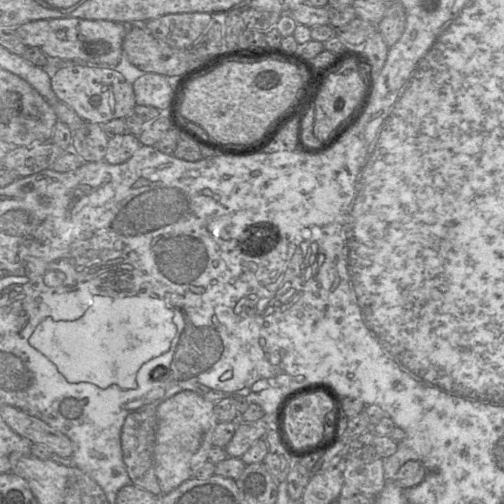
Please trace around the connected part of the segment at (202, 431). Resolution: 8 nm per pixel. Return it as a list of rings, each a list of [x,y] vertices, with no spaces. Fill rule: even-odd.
[[[184,390],[166,399],[156,408],[157,425],[153,447],[154,471],[162,494],[176,489],[193,477],[193,473],[205,461],[212,444],[214,429],[218,423],[214,403],[190,390]]]

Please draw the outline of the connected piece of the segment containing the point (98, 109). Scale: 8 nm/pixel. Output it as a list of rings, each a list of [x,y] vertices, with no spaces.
[[[75,63],[51,71],[51,87],[59,101],[68,105],[85,122],[104,124],[113,119],[125,119],[136,107],[133,84],[116,69],[106,65]]]

